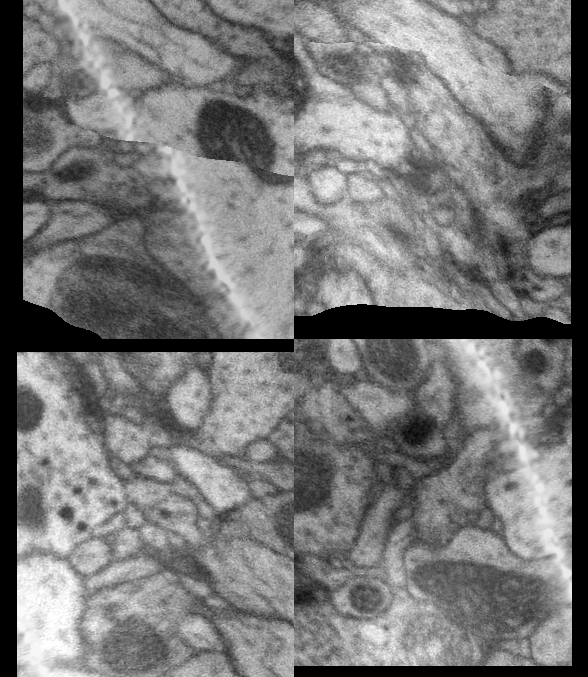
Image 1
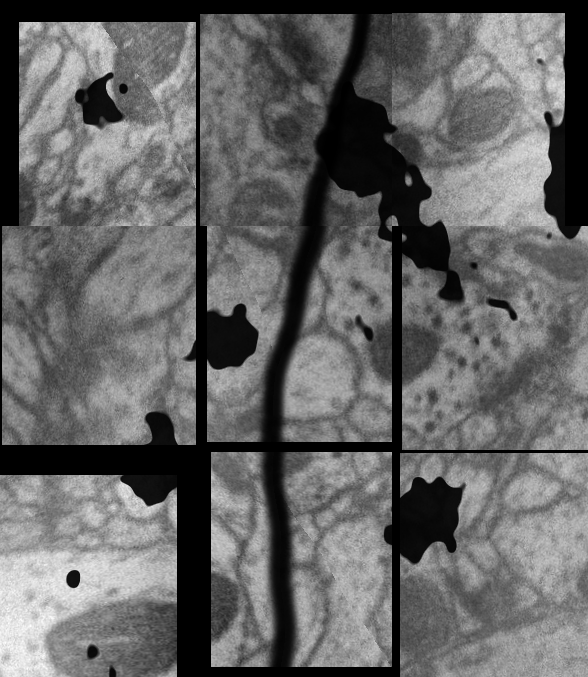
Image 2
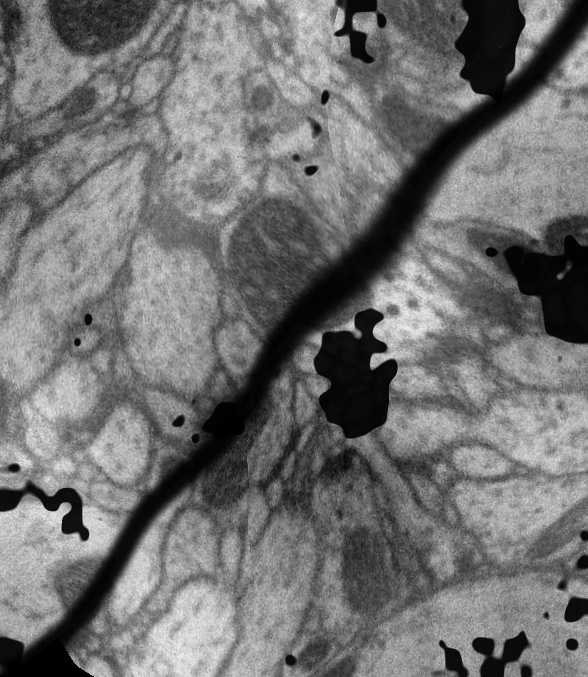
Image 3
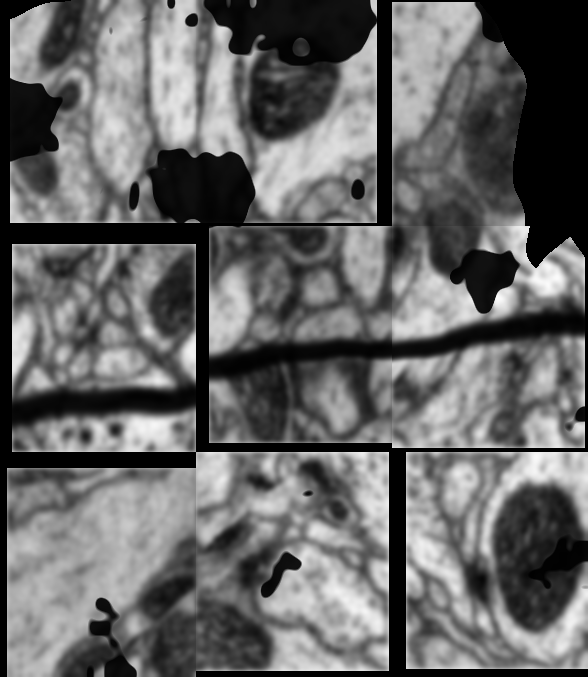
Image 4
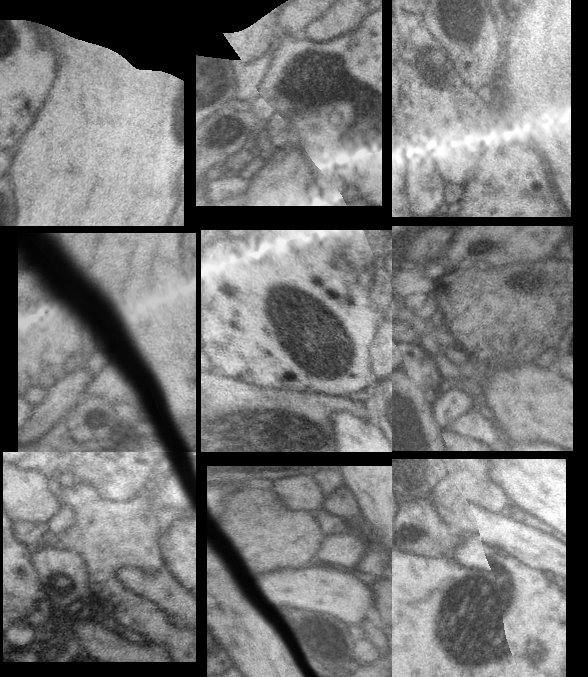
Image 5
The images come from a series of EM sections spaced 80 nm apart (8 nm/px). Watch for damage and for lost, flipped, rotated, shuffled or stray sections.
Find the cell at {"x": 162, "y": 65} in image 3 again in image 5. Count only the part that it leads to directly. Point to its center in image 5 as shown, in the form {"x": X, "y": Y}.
{"x": 25, "y": 492}

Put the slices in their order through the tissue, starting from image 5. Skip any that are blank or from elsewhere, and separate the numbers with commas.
5, 4, 3, 2, 1

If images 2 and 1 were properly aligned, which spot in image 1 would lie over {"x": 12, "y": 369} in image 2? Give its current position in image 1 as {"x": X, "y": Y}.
{"x": 554, "y": 265}

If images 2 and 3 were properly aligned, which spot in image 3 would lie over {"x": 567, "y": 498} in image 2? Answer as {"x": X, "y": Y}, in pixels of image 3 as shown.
{"x": 531, "y": 477}

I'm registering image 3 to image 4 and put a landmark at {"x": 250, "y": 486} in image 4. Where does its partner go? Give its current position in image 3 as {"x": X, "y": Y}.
{"x": 301, "y": 192}

